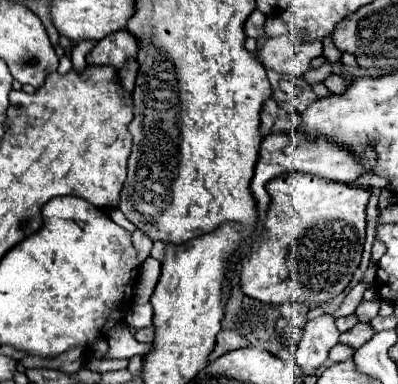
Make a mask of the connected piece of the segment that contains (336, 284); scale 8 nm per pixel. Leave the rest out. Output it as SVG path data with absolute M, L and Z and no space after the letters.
M284 174L270 180L266 188L272 202L264 222L262 238L258 238L258 242L254 242L250 250L246 252L246 256L240 260L242 292L254 300L260 300L272 306L304 304L308 308L316 308L324 302L334 300L350 284L352 274L356 272L362 258L366 204L370 198L368 190L330 182L324 178L312 178L310 174Z

